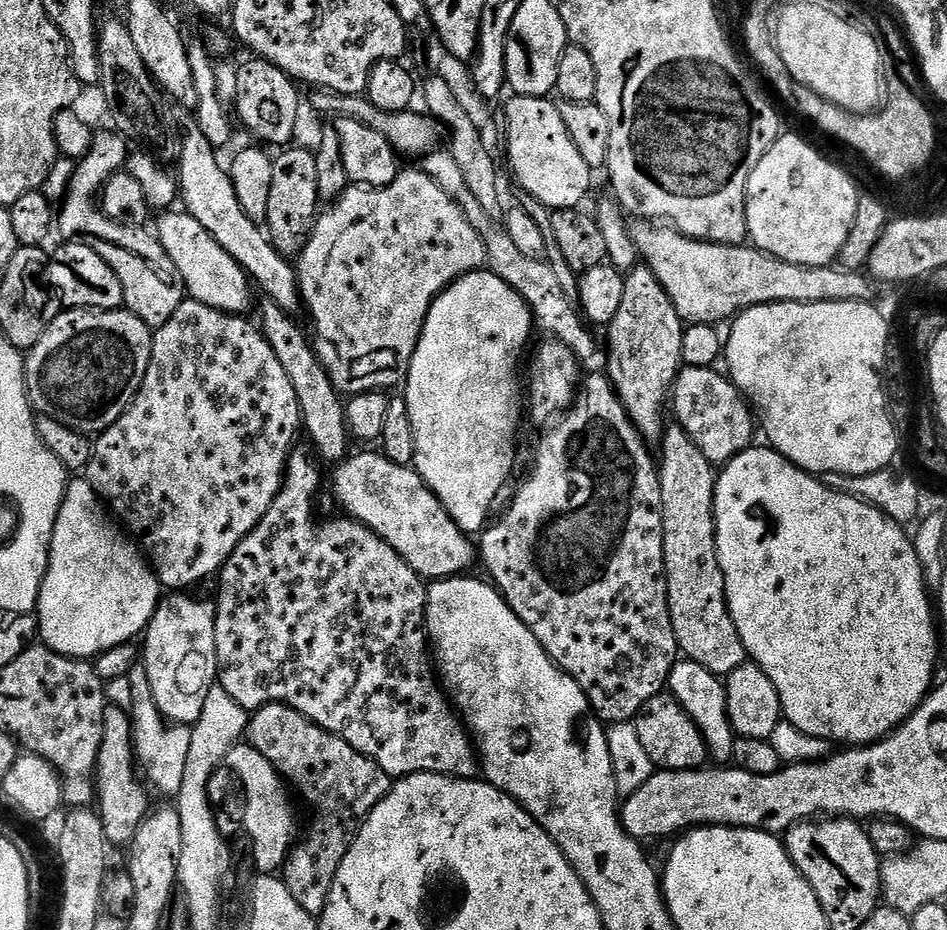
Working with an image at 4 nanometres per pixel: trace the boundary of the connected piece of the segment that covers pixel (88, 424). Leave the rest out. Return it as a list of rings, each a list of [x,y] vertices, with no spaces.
[[[70,308],[61,310],[54,318],[54,322],[50,322],[46,334],[42,334],[42,338],[38,340],[35,346],[27,349],[24,378],[28,385],[28,401],[32,403],[33,409],[39,415],[53,416],[58,422],[62,422],[79,432],[99,434],[106,431],[110,426],[114,426],[114,422],[118,422],[122,418],[124,411],[130,407],[134,402],[134,398],[140,393],[142,382],[148,379],[148,367],[152,361],[153,335],[153,329],[149,328],[146,322],[142,322],[142,318],[138,318],[133,312],[127,310],[119,308],[111,308],[110,310],[102,310],[101,308]]]

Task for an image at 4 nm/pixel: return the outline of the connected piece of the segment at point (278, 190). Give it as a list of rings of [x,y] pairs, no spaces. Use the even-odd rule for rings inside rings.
[[[288,146],[275,153],[272,165],[274,175],[270,182],[270,210],[266,221],[268,239],[283,256],[299,257],[306,242],[312,237],[312,228],[322,208],[318,194],[318,166],[315,151]]]

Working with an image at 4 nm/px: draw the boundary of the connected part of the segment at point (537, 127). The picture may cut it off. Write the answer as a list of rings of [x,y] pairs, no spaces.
[[[513,95],[511,99],[504,108],[502,128],[506,133],[506,163],[512,167],[519,187],[548,209],[579,209],[592,188],[594,169],[578,154],[559,107],[543,96]]]

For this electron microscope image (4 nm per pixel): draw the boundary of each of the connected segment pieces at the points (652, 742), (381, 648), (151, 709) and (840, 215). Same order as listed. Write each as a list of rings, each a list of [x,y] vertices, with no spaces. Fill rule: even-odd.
[[[661,694],[650,698],[650,702],[646,702],[634,717],[634,723],[638,730],[638,738],[657,769],[694,771],[703,769],[709,763],[708,744],[704,741],[704,736],[675,696]]]
[[[301,450],[293,451],[291,458],[288,459],[288,468],[284,471],[284,484],[280,487],[279,494],[274,498],[270,510],[266,510],[262,522],[258,522],[258,526],[254,526],[254,530],[250,534],[246,534],[246,538],[242,538],[242,542],[238,542],[234,554],[230,554],[230,558],[225,562],[224,567],[221,568],[218,573],[218,581],[220,580],[220,597],[215,597],[214,603],[216,606],[216,653],[218,654],[216,671],[218,673],[219,687],[224,688],[249,714],[256,712],[267,704],[285,704],[294,710],[298,710],[298,714],[302,714],[310,722],[314,722],[320,728],[325,728],[327,732],[334,734],[338,738],[342,738],[350,746],[354,746],[354,750],[358,750],[362,755],[369,756],[374,763],[378,766],[382,766],[382,770],[386,770],[386,774],[390,777],[403,778],[405,776],[413,776],[419,772],[433,772],[439,776],[459,776],[462,780],[473,779],[478,772],[477,749],[474,747],[474,741],[463,719],[454,711],[453,705],[450,703],[449,697],[446,695],[445,689],[442,687],[441,681],[434,671],[433,661],[430,659],[430,641],[424,623],[424,607],[428,605],[428,593],[426,591],[425,581],[381,536],[371,532],[365,524],[359,524],[359,522],[351,518],[324,520],[321,524],[316,521],[316,516],[312,513],[312,499],[315,498],[316,491],[320,488],[320,472],[316,469],[317,461],[313,459],[311,455],[308,457],[306,453],[300,451]]]
[[[138,662],[128,673],[127,678],[132,686],[133,704],[131,706],[133,751],[137,763],[151,784],[166,798],[179,797],[182,780],[185,778],[186,761],[190,754],[190,742],[193,741],[192,729],[187,725],[171,726],[162,716],[154,702],[153,691],[146,677],[143,663]]]
[[[781,135],[772,143],[762,162],[754,166],[754,174],[750,174],[744,209],[751,243],[782,262],[815,268],[829,266],[839,257],[842,246],[846,246],[846,238],[850,238],[860,197],[855,182],[838,165],[831,164],[818,149],[811,148],[800,136]]]

